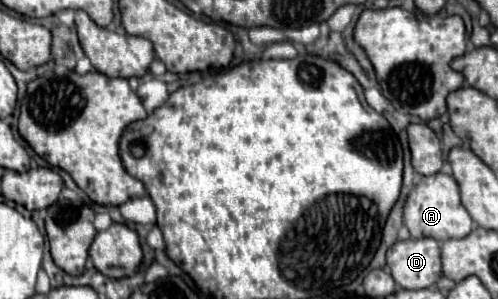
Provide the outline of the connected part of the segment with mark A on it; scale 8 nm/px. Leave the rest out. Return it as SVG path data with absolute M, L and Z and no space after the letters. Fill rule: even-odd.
M436 173L430 177L424 177L414 191L408 195L404 205L404 223L412 237L432 237L438 241L446 239L462 239L472 231L472 217L460 203L460 191L458 183L452 175Z

